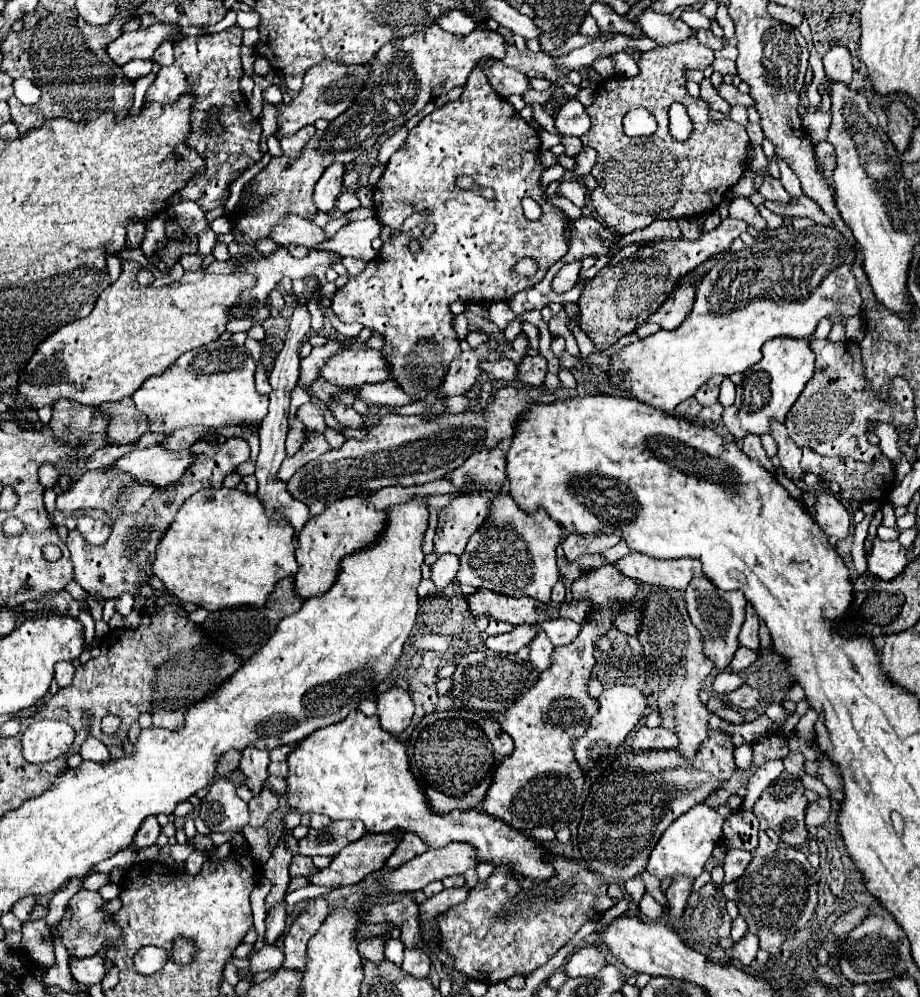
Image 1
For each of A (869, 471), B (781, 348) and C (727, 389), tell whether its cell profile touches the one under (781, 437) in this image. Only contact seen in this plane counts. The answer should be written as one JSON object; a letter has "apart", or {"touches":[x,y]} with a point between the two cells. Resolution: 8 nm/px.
{"A":{"touches":[799,463]},"B":{"touches":[773,419]},"C":"apart"}

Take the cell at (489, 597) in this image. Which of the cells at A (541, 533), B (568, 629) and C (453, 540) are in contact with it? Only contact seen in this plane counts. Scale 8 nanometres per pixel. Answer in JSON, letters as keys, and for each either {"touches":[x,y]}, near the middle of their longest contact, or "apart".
{"A":{"touches":[513,595]},"B":{"touches":[549,619]},"C":"apart"}

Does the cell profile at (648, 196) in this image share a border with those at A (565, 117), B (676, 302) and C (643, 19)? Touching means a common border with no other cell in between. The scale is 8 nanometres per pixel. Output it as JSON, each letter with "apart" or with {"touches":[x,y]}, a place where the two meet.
{"A":{"touches":[590,122]},"B":"apart","C":{"touches":[676,41]}}

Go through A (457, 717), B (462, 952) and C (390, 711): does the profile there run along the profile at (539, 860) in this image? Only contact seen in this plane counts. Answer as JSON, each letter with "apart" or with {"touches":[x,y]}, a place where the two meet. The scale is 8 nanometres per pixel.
{"A":{"touches":[425,791]},"B":{"touches":[535,879]},"C":{"touches":[383,728]}}

